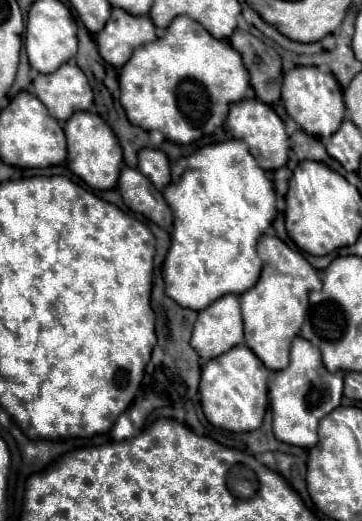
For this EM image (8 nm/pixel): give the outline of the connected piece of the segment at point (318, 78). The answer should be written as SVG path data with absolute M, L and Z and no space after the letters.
M292 67L290 71L286 71L282 83L282 101L286 113L302 127L302 131L320 139L336 133L336 127L340 127L340 123L344 121L346 109L342 99L342 87L330 71L324 71L320 67Z

